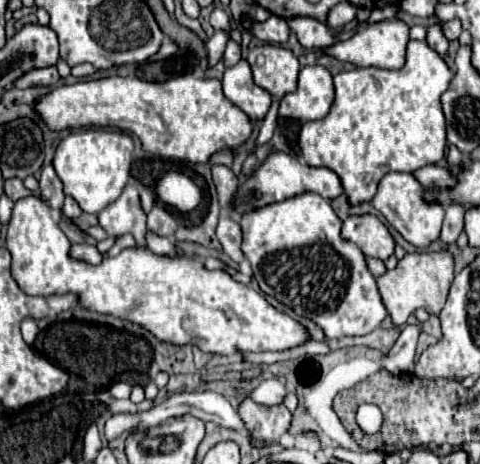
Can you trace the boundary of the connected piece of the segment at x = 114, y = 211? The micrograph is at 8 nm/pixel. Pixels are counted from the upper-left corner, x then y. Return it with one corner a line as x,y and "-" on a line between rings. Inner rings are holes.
125,186
123,194
109,204
105,210
99,212
99,226
109,236
121,236
131,232
138,248
145,246
145,232
147,232
147,214
141,208
139,190
135,186

